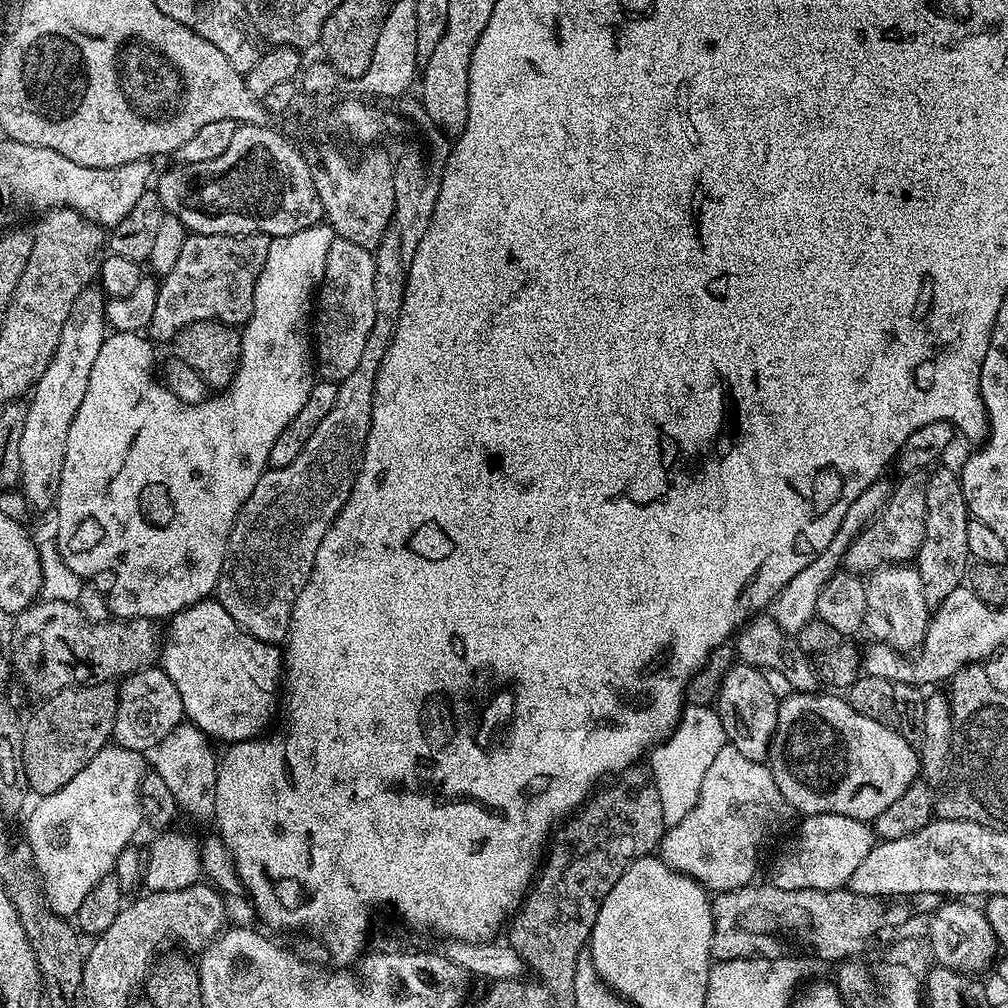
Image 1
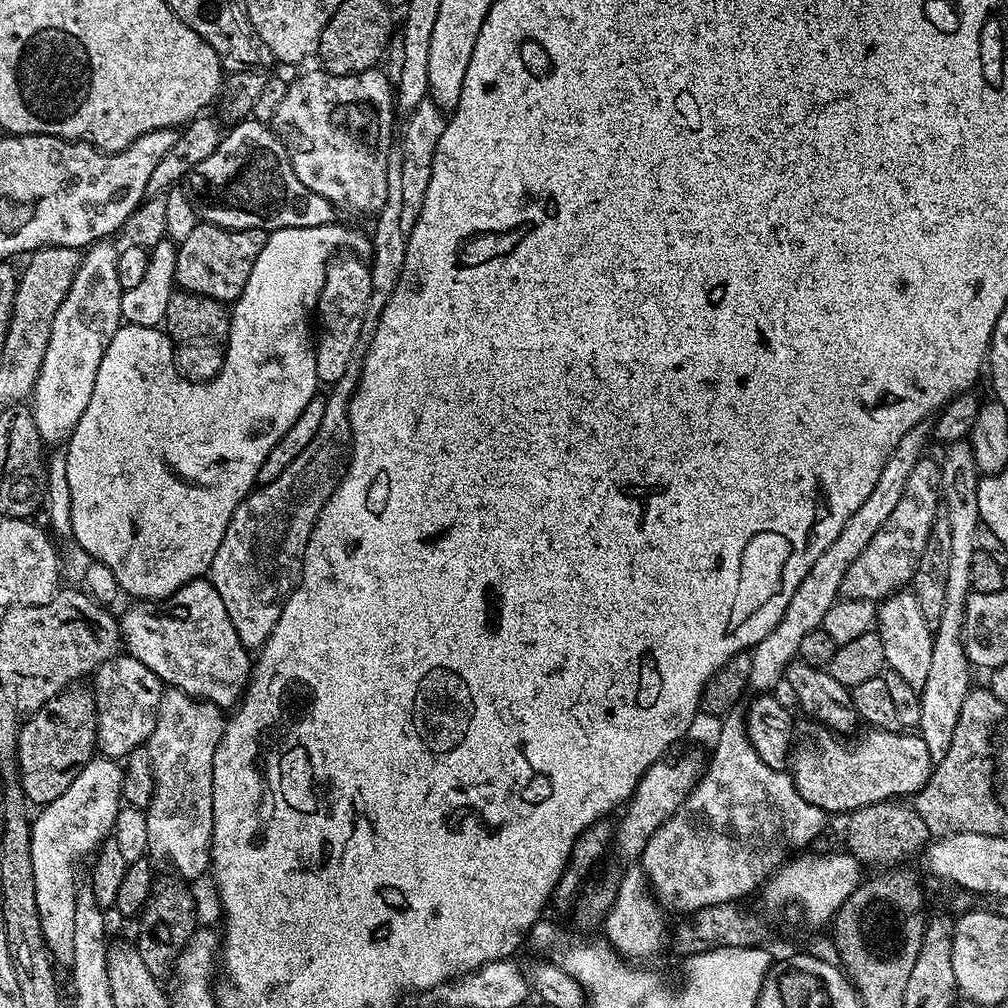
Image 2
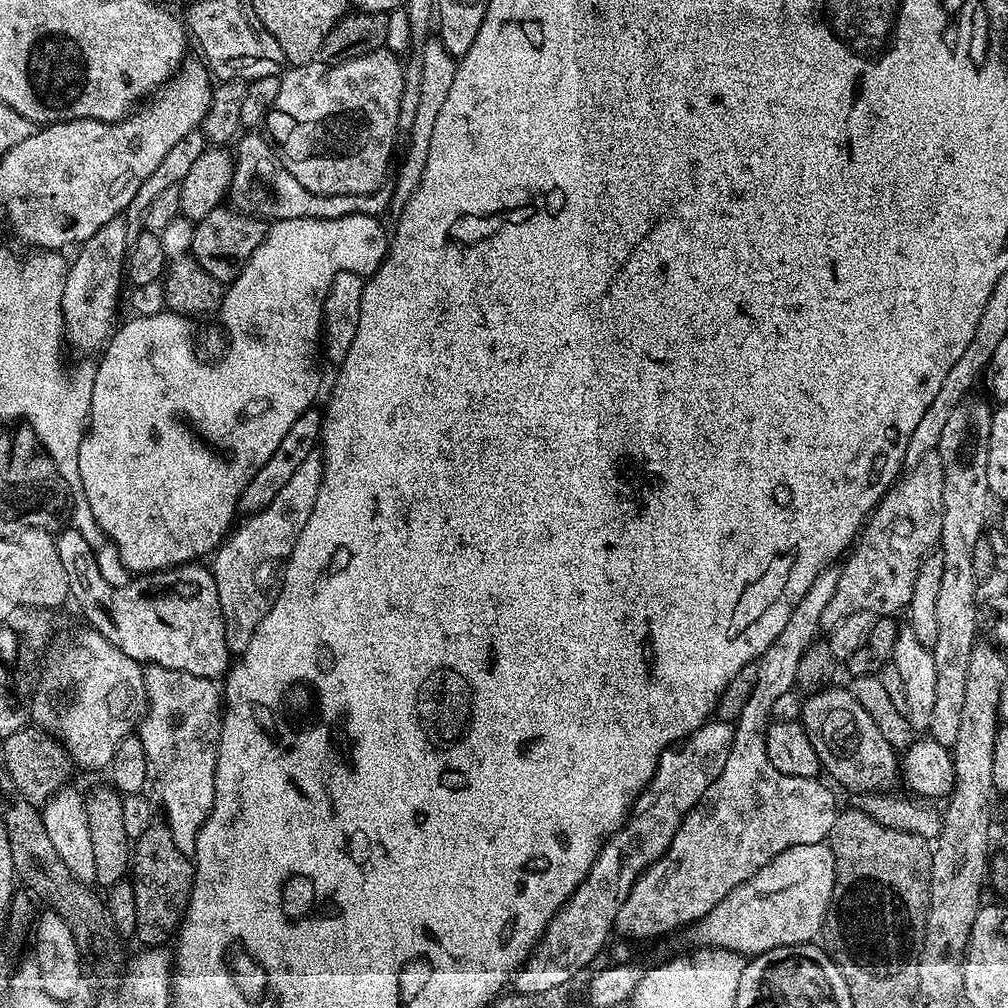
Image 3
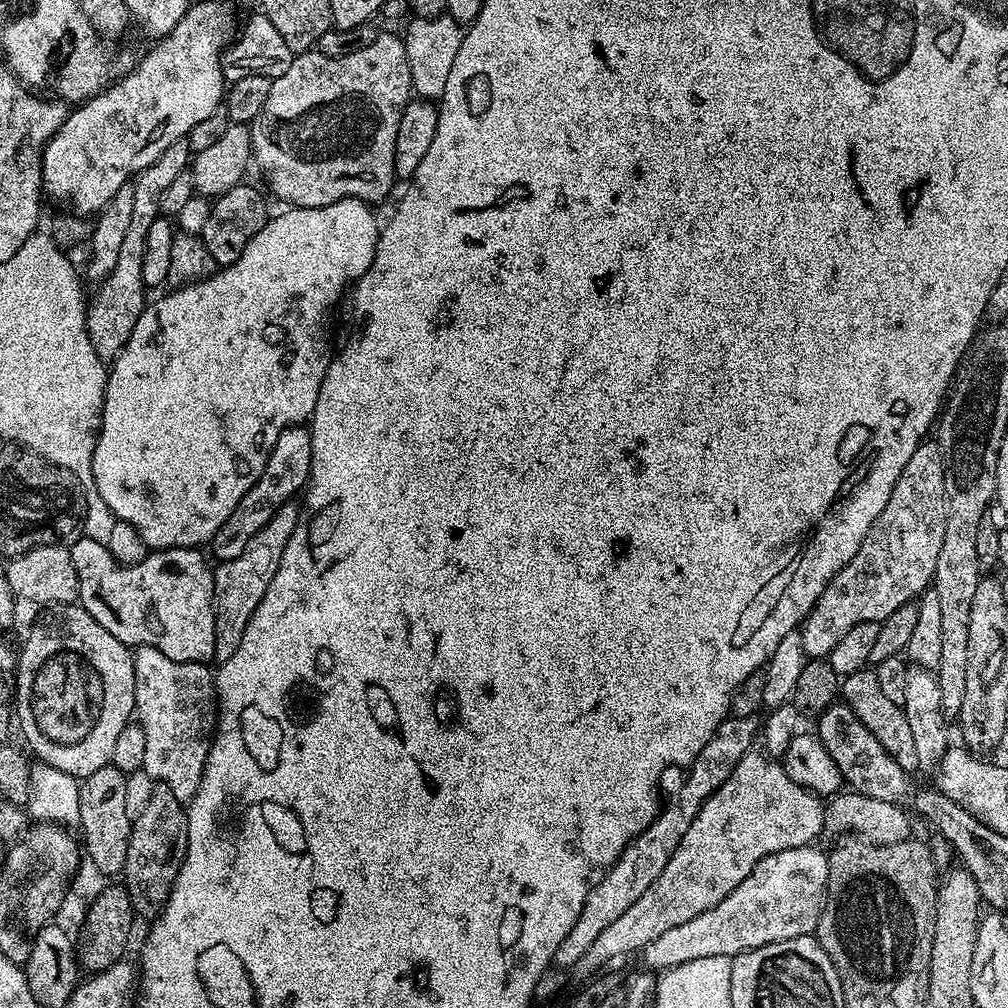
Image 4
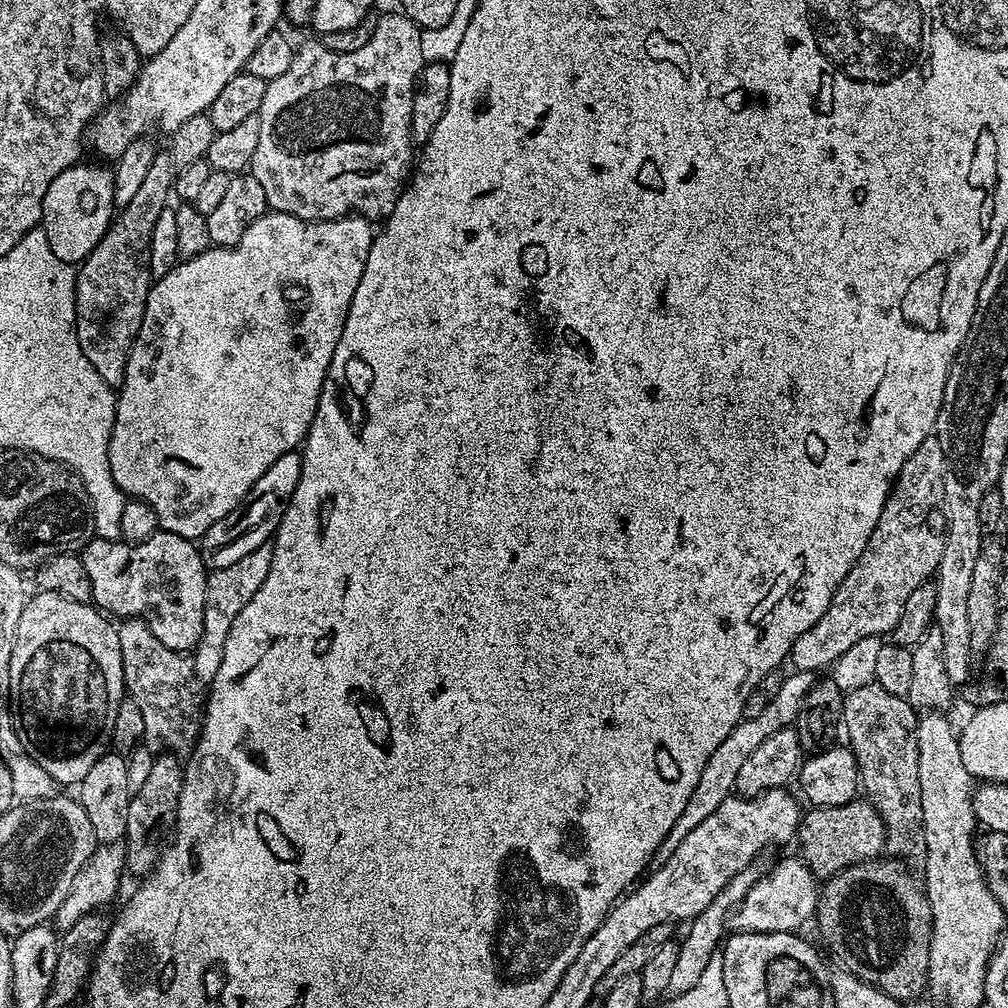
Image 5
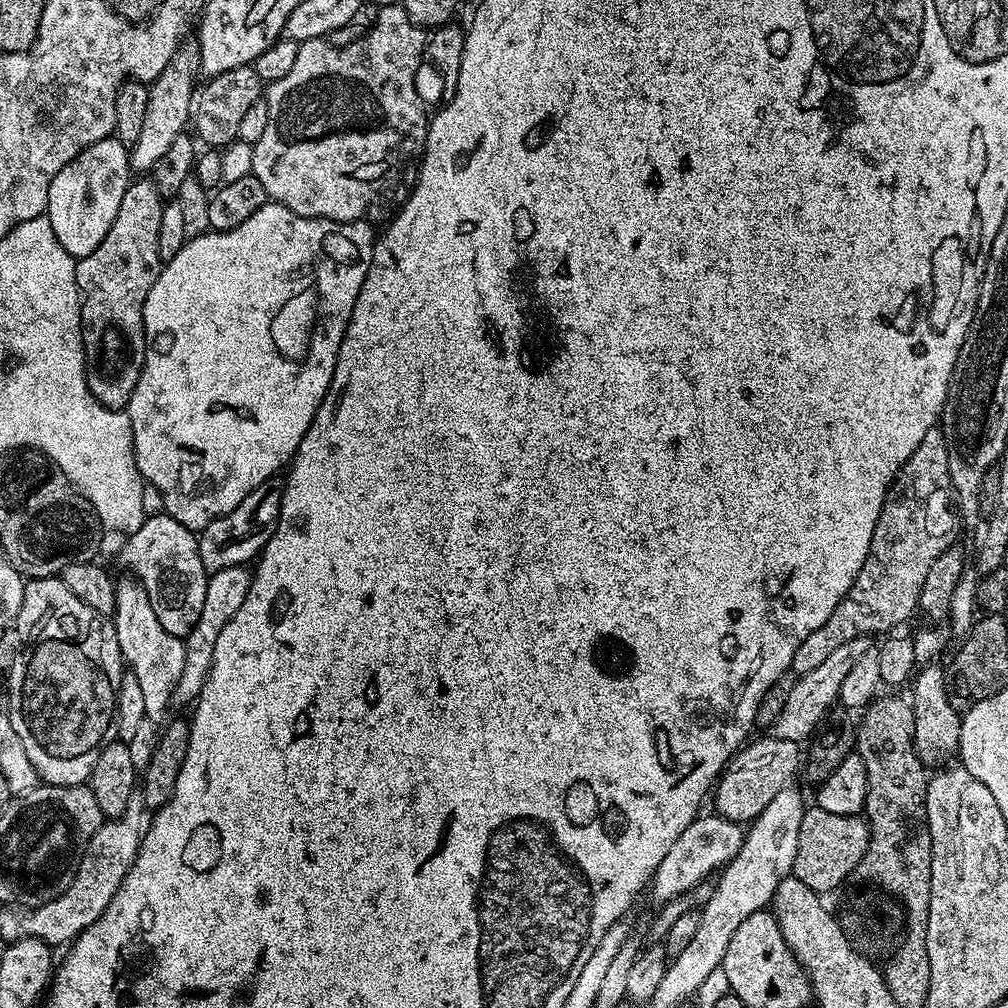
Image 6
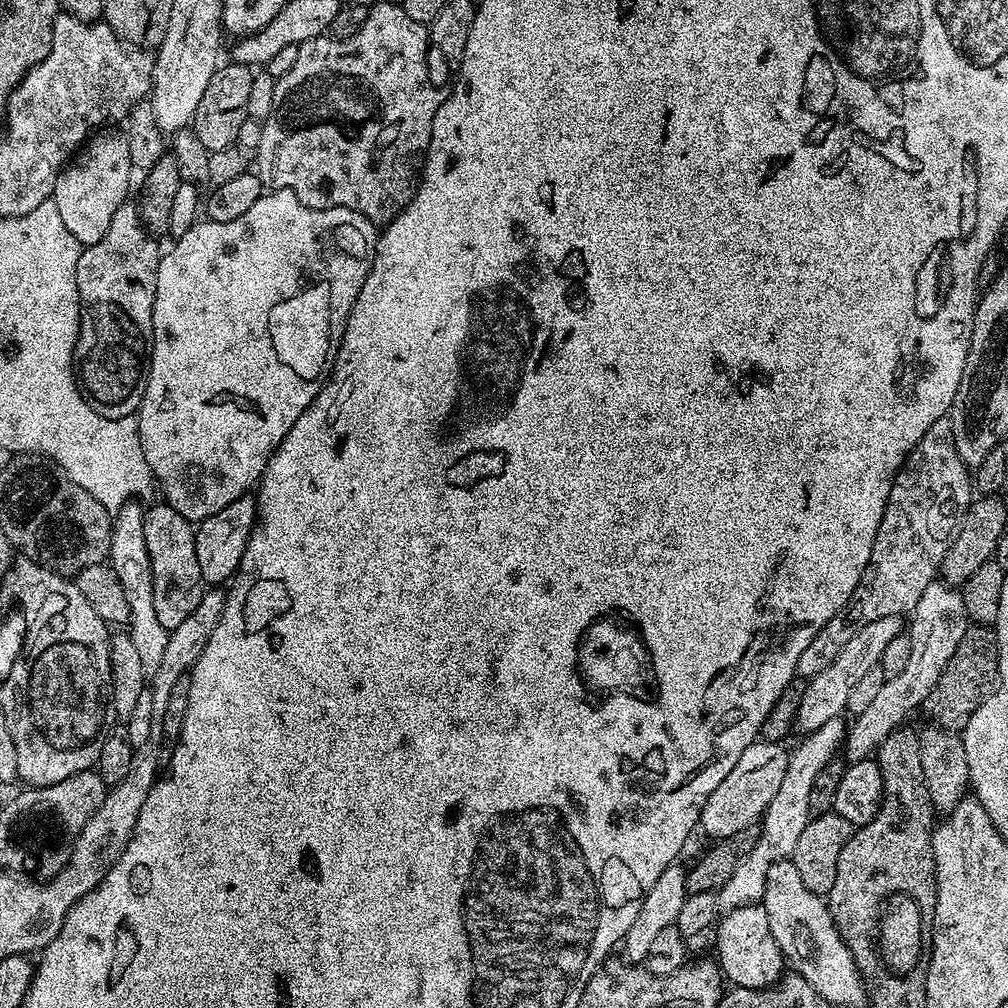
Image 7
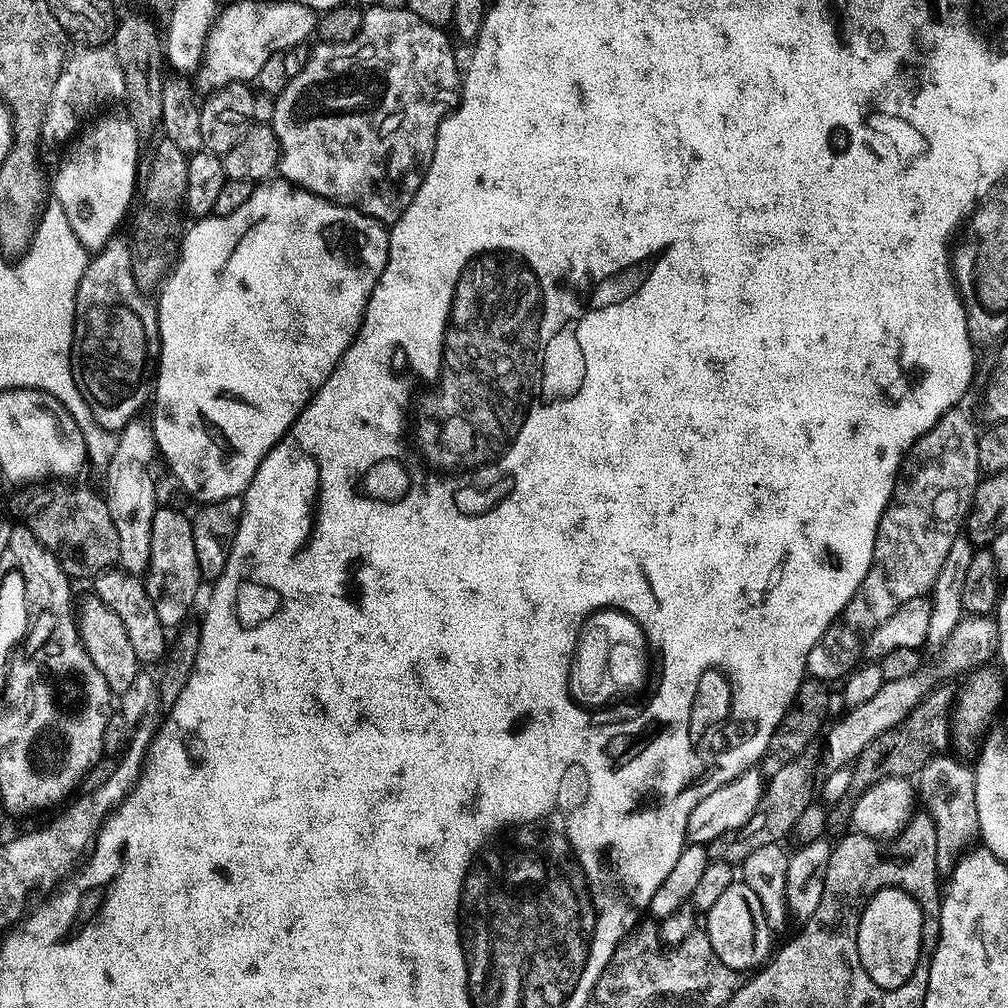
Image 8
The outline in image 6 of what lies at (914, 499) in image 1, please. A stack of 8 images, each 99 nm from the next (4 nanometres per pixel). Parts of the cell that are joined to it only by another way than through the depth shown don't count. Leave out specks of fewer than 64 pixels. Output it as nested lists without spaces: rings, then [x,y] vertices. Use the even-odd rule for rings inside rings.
[[[939,427],[929,429],[926,438],[918,442],[918,450],[914,450],[914,454],[910,454],[908,461],[900,467],[883,502],[882,512],[874,526],[874,536],[870,538],[870,554],[866,554],[854,586],[850,586],[846,598],[838,602],[834,614],[830,614],[822,626],[811,629],[806,642],[802,642],[794,653],[791,671],[797,677],[822,666],[838,646],[857,640],[859,636],[871,637],[872,632],[891,633],[899,629],[896,627],[903,620],[911,618],[912,611],[917,611],[922,581],[926,579],[934,558],[938,558],[942,550],[953,547],[952,535],[958,525],[948,447]]]

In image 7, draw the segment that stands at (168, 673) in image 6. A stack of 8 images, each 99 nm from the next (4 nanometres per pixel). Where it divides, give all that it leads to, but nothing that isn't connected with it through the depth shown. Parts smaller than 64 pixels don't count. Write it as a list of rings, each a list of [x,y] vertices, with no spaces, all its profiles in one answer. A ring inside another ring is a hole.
[[[129,502],[114,512],[107,563],[114,570],[114,574],[118,574],[118,582],[122,582],[122,594],[126,594],[126,631],[138,650],[138,659],[142,661],[145,673],[151,674],[158,670],[158,662],[162,662],[162,654],[166,654],[169,629],[164,628],[162,622],[158,622],[158,614],[154,610],[152,567],[150,554],[146,550],[145,511],[143,503]]]

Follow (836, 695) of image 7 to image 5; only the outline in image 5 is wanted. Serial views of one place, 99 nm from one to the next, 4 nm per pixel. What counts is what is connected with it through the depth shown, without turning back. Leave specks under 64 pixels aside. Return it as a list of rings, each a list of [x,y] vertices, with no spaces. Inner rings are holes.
[[[795,670],[789,671],[789,673],[784,676],[782,686],[778,690],[778,694],[774,694],[770,706],[766,706],[766,710],[762,710],[762,714],[758,714],[758,718],[741,720],[734,726],[734,730],[730,730],[730,734],[726,734],[722,746],[718,746],[718,750],[714,750],[714,754],[710,754],[710,758],[706,762],[706,770],[702,770],[702,778],[698,778],[698,786],[694,786],[694,794],[690,794],[690,802],[686,806],[686,810],[682,810],[682,818],[678,818],[678,822],[674,822],[670,834],[662,842],[658,853],[661,861],[668,860],[670,854],[674,854],[674,850],[678,850],[678,842],[682,842],[682,838],[686,838],[686,834],[690,834],[690,830],[694,830],[694,826],[699,826],[703,820],[710,818],[710,814],[714,814],[714,810],[718,810],[718,806],[722,806],[722,802],[726,802],[726,798],[733,795],[738,770],[742,770],[746,758],[750,758],[750,754],[754,754],[754,750],[758,750],[758,746],[762,746],[762,742],[766,742],[766,738],[770,738],[770,734],[776,734],[778,730],[795,725],[798,714],[802,710],[802,702],[813,686],[814,676],[810,672]]]

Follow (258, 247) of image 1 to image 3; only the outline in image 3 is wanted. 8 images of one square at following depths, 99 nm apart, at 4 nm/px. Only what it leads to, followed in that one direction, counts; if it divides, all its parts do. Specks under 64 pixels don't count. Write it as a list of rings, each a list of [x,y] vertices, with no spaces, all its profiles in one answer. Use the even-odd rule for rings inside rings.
[[[221,206],[210,210],[206,218],[195,221],[192,229],[193,244],[190,255],[222,285],[229,285],[238,278],[238,274],[246,266],[246,262],[258,250],[258,246],[266,238],[269,225],[259,216],[247,216],[245,212],[237,212],[231,206]]]

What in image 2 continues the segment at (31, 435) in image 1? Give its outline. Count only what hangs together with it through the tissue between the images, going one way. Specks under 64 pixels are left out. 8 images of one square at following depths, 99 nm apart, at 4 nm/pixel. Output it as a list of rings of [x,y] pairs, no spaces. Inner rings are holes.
[[[97,242],[83,253],[80,266],[70,284],[62,306],[58,306],[58,314],[54,314],[54,322],[50,330],[50,342],[46,342],[46,358],[42,358],[42,370],[32,389],[30,403],[38,434],[45,445],[51,446],[67,441],[72,435],[72,427],[82,418],[86,410],[86,402],[90,402],[90,394],[94,394],[94,378],[98,378],[98,366],[106,354],[106,346],[110,346],[110,338],[122,326],[122,298],[125,288],[118,282],[117,245],[112,242]]]

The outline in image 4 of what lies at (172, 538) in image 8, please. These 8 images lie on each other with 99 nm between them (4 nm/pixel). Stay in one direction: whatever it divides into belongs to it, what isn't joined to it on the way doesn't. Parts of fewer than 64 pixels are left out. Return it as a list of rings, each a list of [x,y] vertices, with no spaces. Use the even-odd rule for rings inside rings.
[[[81,535],[70,546],[74,574],[78,582],[78,603],[80,607],[118,638],[118,642],[129,646],[154,646],[174,658],[174,662],[198,662],[212,660],[214,638],[216,637],[216,603],[214,602],[213,569],[204,561],[203,551],[196,548],[162,548],[147,553],[144,560],[134,565],[120,564],[112,556],[107,544],[96,542],[88,535]]]

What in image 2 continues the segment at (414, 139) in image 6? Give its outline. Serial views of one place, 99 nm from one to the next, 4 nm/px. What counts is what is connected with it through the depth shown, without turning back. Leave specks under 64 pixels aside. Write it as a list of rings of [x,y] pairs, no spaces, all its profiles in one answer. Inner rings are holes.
[[[375,67],[345,76],[323,70],[304,72],[296,81],[293,79],[289,83],[286,98],[282,98],[278,114],[274,114],[272,119],[271,127],[283,140],[294,174],[298,174],[302,186],[314,190],[314,194],[322,194],[322,198],[329,200],[332,207],[341,213],[361,212],[371,217],[380,212],[386,202],[386,162],[390,146],[394,143],[392,123],[398,112],[394,107],[393,81],[380,71]]]

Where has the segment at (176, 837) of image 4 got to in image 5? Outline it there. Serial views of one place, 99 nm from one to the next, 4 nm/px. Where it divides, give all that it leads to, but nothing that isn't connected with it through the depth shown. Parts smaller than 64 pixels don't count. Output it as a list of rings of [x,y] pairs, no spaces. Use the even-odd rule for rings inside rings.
[[[172,754],[157,755],[151,767],[151,773],[147,776],[147,781],[140,789],[133,791],[132,801],[126,810],[126,834],[124,835],[127,855],[126,868],[137,878],[149,875],[156,867],[156,863],[160,860],[162,845],[169,833],[176,827],[178,802],[182,798],[185,769],[185,765],[181,761],[179,764],[176,760],[179,759]]]

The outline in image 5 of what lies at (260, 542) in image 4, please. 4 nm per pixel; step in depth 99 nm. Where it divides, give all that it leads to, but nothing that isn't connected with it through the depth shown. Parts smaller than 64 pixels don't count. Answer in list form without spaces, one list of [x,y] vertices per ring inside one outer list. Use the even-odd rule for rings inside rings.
[[[265,546],[254,550],[254,554],[246,554],[246,558],[234,562],[234,566],[208,572],[202,638],[196,643],[192,660],[201,685],[211,685],[214,674],[218,674],[218,669],[222,666],[222,654],[226,650],[226,637],[230,634],[230,626],[234,626],[234,618],[242,614],[242,606],[246,606],[246,602],[250,602],[250,598],[258,594],[258,586],[266,582],[266,574],[270,574],[271,561],[271,547]]]

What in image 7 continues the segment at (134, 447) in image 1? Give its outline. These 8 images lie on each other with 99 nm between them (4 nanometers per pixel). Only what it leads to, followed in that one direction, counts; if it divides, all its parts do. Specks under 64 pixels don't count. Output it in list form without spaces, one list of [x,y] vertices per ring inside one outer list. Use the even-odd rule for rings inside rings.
[[[278,188],[265,191],[258,202],[254,202],[246,214],[234,218],[234,222],[205,219],[196,223],[186,230],[186,234],[178,237],[169,252],[167,249],[161,255],[152,311],[152,355],[148,361],[146,394],[140,403],[138,423],[142,450],[155,476],[155,483],[160,492],[164,491],[163,499],[178,510],[178,514],[193,522],[205,520],[210,518],[210,514],[218,514],[218,510],[230,506],[230,502],[240,496],[249,495],[259,485],[268,459],[276,453],[276,447],[282,438],[286,438],[290,426],[294,426],[294,422],[298,422],[301,414],[314,402],[332,373],[348,315],[358,298],[358,290],[362,290],[362,282],[366,282],[366,274],[370,274],[377,239],[377,225],[371,224],[362,214],[345,208],[311,208],[298,202],[290,190]]]

